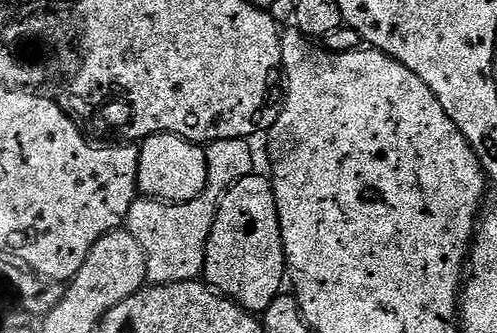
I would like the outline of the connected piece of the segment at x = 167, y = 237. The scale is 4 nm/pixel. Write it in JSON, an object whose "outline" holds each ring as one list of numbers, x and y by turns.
{"outline":[[243,138,214,141,206,148,207,189,197,199,178,203,137,199,129,207,125,228,133,235,133,239,137,239,137,243,141,243,141,251,145,251,147,279,150,284,168,285,203,277,207,240,215,222,215,213,219,210,219,202,231,186,254,172,250,145]]}

